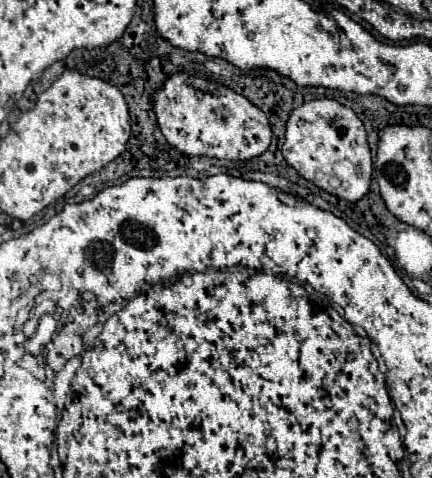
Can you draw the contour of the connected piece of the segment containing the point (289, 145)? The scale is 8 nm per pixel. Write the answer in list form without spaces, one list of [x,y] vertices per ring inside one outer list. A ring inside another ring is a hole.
[[[333,98],[311,100],[291,112],[285,130],[283,156],[287,164],[293,166],[303,178],[311,180],[321,190],[345,198],[349,202],[357,202],[369,190],[373,166],[363,122],[351,108],[339,104]],[[327,134],[329,134],[329,148],[327,148]]]

